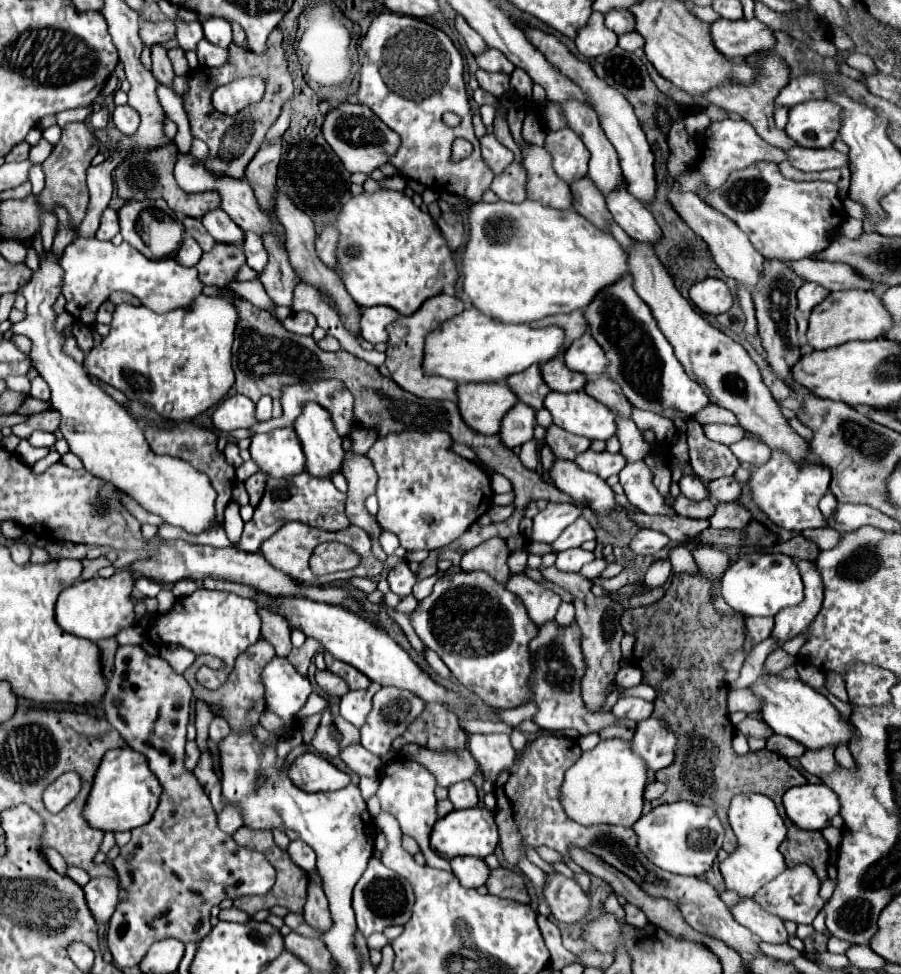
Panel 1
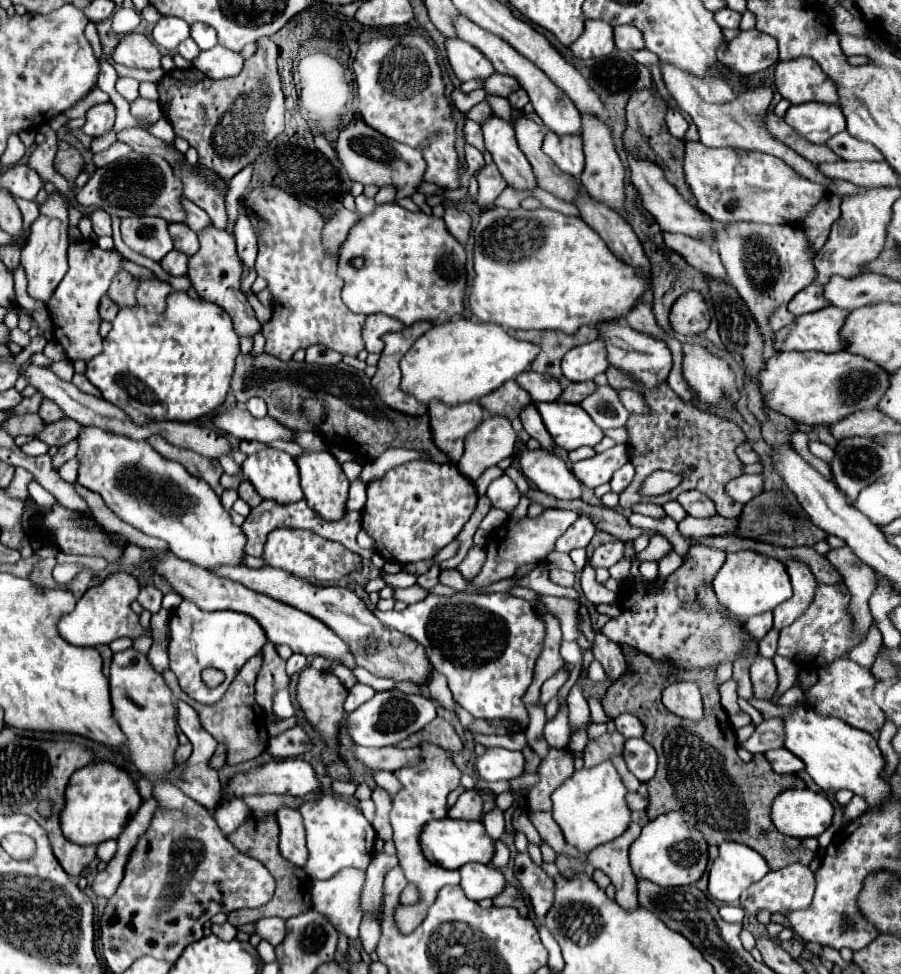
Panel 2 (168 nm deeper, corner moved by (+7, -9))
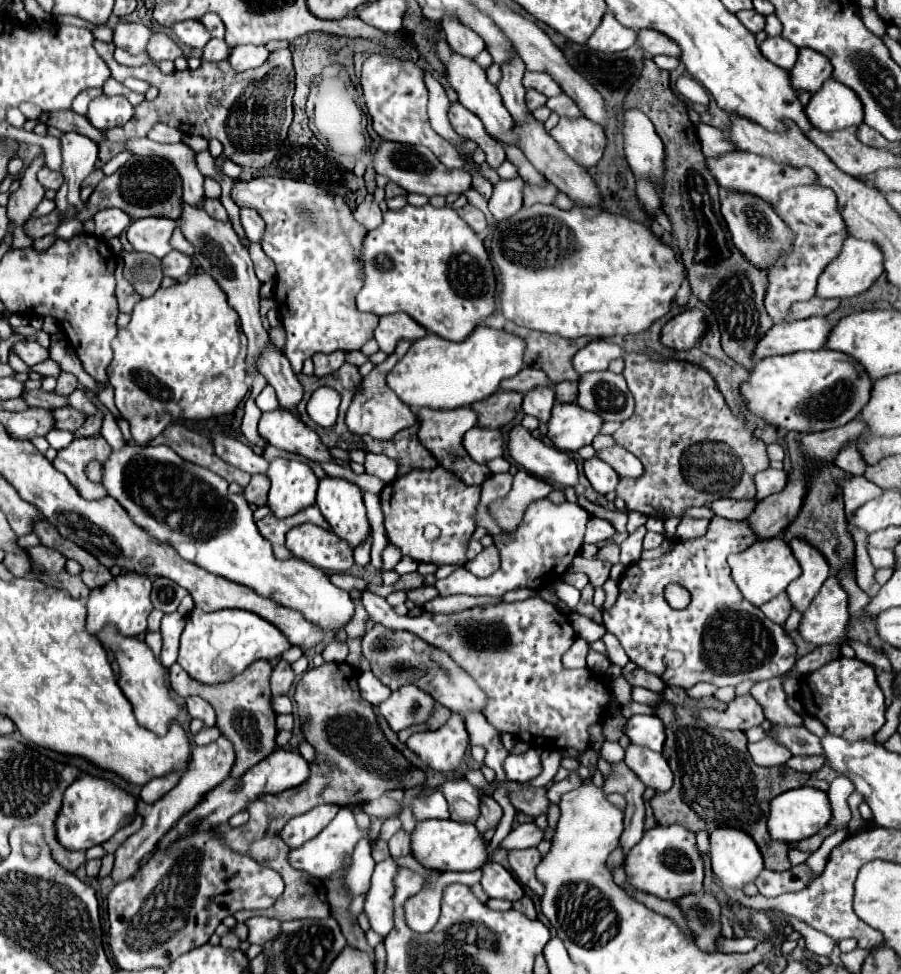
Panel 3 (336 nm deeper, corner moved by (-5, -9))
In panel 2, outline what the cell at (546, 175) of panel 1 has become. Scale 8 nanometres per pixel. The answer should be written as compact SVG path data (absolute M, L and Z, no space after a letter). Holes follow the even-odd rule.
M489 115L481 121L481 131L485 149L491 153L493 163L499 167L503 179L519 191L537 187L533 169L513 137L513 125L497 115Z

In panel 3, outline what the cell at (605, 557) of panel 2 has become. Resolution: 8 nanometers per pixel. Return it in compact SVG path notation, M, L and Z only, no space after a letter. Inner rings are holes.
M577 555L569 569L581 569L583 573L589 575L589 581L593 583L593 587L601 587L609 579L611 563L609 561L599 561L599 559L585 559L585 557Z

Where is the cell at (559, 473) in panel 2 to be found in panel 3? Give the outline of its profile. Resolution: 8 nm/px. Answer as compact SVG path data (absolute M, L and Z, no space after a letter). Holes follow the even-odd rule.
M521 425L511 431L507 449L523 469L547 483L575 487L579 481L577 463L567 453L543 443L541 439L535 439Z

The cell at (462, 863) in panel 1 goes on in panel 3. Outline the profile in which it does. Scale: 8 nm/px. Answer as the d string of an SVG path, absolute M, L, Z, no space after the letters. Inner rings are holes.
M489 861L481 867L481 871L483 871L481 887L489 897L507 901L517 901L523 897L523 887L503 865Z

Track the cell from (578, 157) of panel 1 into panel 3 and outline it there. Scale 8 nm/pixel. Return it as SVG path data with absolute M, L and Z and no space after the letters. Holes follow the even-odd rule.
M561 117L559 123L549 131L549 135L575 163L579 163L585 169L595 167L597 161L603 157L605 133L597 123L585 117Z

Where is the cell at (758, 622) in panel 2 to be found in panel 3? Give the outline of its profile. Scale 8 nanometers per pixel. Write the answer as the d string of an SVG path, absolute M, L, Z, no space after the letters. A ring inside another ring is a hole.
M783 593L783 595L779 595L779 597L775 597L773 601L769 601L769 603L765 603L763 607L761 607L761 611L773 621L773 623L777 623L777 625L783 625L785 621L787 621L787 617L789 617L789 613L791 613L791 603L789 603L789 599L787 599L787 595Z

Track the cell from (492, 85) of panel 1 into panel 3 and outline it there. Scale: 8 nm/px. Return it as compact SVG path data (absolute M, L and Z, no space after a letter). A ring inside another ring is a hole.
M525 71L525 75L523 75L523 87L525 89L541 91L547 97L553 97L553 95L559 95L561 93L559 85L549 75L537 73L537 71Z

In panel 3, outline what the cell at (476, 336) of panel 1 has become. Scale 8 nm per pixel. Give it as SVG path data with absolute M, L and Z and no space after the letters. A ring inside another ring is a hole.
M479 325L467 339L459 343L429 333L427 337L413 341L407 355L387 375L387 385L399 395L403 403L413 409L467 407L493 395L503 379L517 375L523 369L523 355L525 339L503 329Z

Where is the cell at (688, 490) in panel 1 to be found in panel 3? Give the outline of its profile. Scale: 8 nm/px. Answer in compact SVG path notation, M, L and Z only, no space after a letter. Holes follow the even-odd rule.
M717 499L713 503L707 503L705 507L709 507L719 517L743 521L743 519L749 517L755 503L757 503L755 499L751 499L751 501L745 501L745 499L741 499L741 501L737 501L737 499Z

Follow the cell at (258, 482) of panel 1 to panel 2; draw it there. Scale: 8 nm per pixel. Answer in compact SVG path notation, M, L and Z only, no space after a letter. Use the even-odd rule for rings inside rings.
M243 479L241 485L239 485L239 497L241 497L245 503L249 503L251 507L257 507L257 505L263 501L261 495L255 491L255 487L253 487L247 479Z

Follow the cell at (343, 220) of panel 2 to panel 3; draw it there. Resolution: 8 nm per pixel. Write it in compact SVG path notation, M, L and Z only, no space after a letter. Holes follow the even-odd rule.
M361 203L355 211L353 211L357 223L361 223L365 229L377 229L383 221L381 217L381 209L377 203Z

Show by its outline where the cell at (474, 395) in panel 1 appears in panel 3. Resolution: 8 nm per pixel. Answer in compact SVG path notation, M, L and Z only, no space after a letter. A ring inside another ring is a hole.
M423 407L417 411L419 417L419 439L425 447L429 447L429 451L439 459L439 463L453 471L457 477L461 477L467 485L481 485L485 479L491 477L491 469L487 465L477 465L469 453L463 447L463 435L477 425L477 413L471 411L471 407L459 407L459 409L429 409Z

